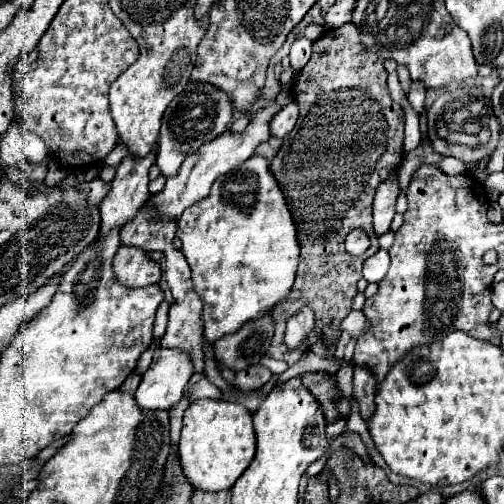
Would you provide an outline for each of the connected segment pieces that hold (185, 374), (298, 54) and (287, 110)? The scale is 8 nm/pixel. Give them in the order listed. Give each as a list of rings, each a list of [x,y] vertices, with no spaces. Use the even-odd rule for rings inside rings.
[[[157,347],[153,351],[151,367],[141,377],[141,385],[137,387],[137,405],[141,409],[151,411],[171,411],[183,397],[191,375],[193,367],[187,355],[179,355],[179,351],[167,351],[163,347]]]
[[[301,37],[297,39],[293,45],[291,45],[291,53],[289,53],[289,59],[291,59],[291,67],[295,71],[299,71],[311,57],[311,41],[307,37]]]
[[[289,103],[287,107],[283,107],[269,123],[269,129],[271,129],[271,137],[277,137],[277,139],[283,139],[293,127],[295,127],[295,121],[297,121],[297,115],[299,115],[299,107],[297,103]]]

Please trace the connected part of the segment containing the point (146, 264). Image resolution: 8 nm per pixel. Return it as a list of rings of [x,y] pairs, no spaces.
[[[121,245],[113,257],[113,275],[121,285],[137,289],[157,283],[161,279],[161,267],[149,261],[143,249]]]

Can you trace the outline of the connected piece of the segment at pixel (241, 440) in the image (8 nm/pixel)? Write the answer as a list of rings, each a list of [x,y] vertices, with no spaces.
[[[197,399],[183,417],[179,461],[187,481],[201,491],[229,491],[243,475],[255,455],[255,431],[251,427],[251,413],[239,403]]]

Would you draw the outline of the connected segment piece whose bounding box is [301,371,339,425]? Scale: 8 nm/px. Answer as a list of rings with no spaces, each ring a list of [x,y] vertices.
[[[309,373],[309,375],[301,375],[303,385],[309,389],[309,393],[319,401],[327,425],[335,423],[339,419],[337,413],[337,403],[339,403],[339,389],[337,389],[337,381],[331,373]]]

